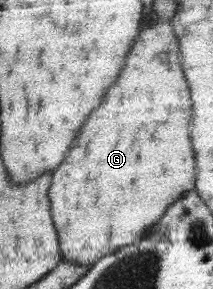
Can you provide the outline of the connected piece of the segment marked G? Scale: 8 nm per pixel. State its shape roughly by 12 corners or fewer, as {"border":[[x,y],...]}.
{"border":[[168,21],[52,173],[61,261],[91,266],[194,189]]}

